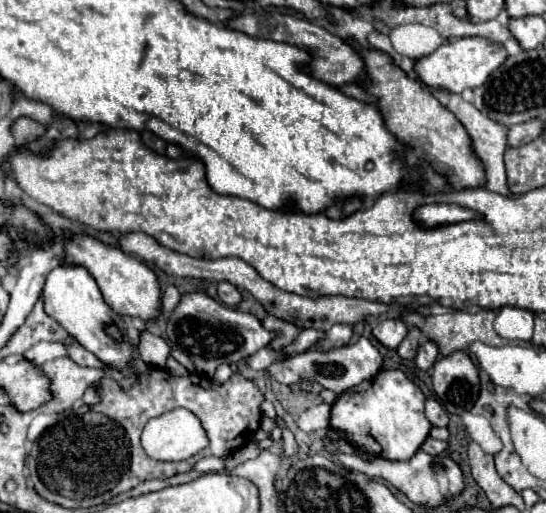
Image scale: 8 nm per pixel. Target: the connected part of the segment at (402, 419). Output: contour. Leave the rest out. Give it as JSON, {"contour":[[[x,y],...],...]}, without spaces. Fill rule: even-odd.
{"contour":[[[385,369],[385,371],[379,371],[371,381],[365,381],[339,395],[339,399],[335,401],[331,409],[331,425],[343,431],[351,439],[351,443],[363,451],[369,451],[377,457],[391,459],[391,461],[407,461],[411,459],[411,455],[415,455],[415,451],[429,437],[429,431],[431,431],[431,423],[425,417],[423,407],[425,407],[425,395],[421,393],[421,389],[403,371]]]}

